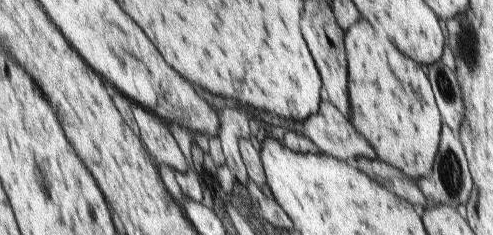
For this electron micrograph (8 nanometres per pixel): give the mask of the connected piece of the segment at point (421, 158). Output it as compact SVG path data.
M359 18L345 33L345 49L349 49L349 89L353 95L351 125L375 150L377 158L399 169L407 177L418 180L431 177L439 141L441 115L427 75L403 54L384 34Z

